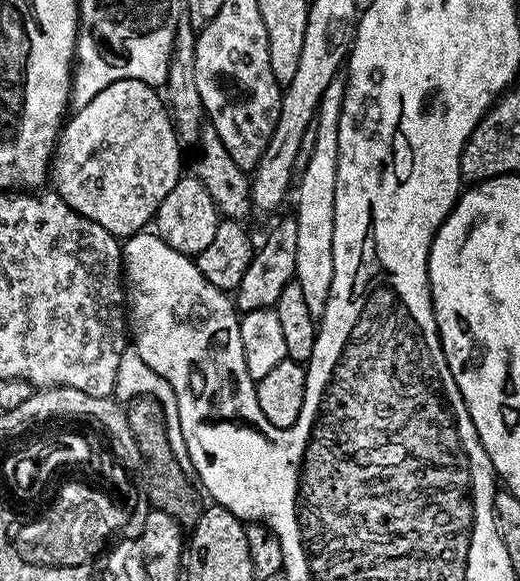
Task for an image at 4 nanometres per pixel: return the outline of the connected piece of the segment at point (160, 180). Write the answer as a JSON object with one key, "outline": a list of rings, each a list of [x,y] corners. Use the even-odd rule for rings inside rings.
{"outline":[[[117,79],[117,83],[109,83],[105,91],[97,91],[85,107],[75,109],[66,118],[51,154],[49,181],[55,184],[54,192],[73,211],[85,215],[85,219],[93,219],[93,223],[101,223],[105,231],[120,239],[146,230],[152,224],[165,195],[177,187],[184,172],[183,157],[179,154],[180,134],[164,98],[155,93],[158,93],[156,86],[141,83],[141,79]]]}

